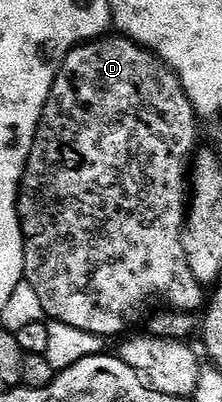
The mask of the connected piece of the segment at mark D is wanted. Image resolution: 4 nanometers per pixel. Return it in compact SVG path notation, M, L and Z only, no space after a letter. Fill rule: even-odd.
M106 34L96 42L86 42L66 54L49 91L45 109L41 111L35 142L25 163L25 173L21 175L21 186L17 189L17 217L25 239L23 280L39 294L39 302L45 306L45 316L50 321L66 324L75 330L83 330L92 336L120 337L122 335L120 332L128 324L137 324L144 318L153 296L165 304L170 304L173 307L170 309L181 314L194 314L193 312L197 311L200 313L206 307L206 293L201 293L204 292L202 285L198 284L197 279L191 274L191 266L187 266L183 239L187 215L187 173L191 168L191 157L198 147L197 123L199 123L197 112L187 98L177 75L154 52L141 47L140 44L134 44L129 37ZM149 212L153 212L153 229L150 232Z

